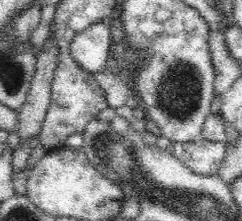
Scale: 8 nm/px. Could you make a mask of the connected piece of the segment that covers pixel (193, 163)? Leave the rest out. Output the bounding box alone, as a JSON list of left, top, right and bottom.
[172,138,225,175]

